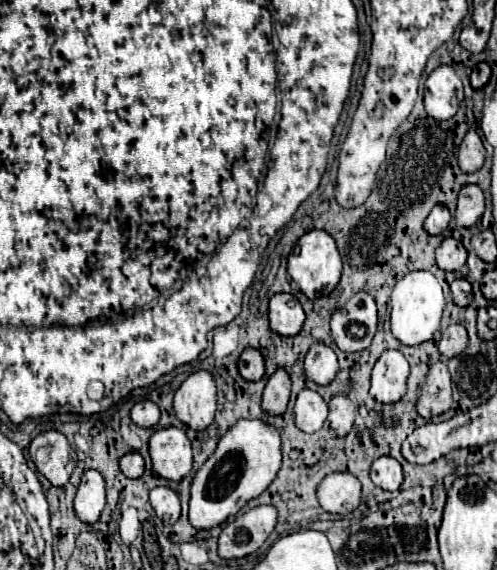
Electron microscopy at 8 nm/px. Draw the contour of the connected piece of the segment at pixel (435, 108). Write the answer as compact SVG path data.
M439 65L425 81L425 111L429 117L451 119L463 101L463 83L449 65Z

